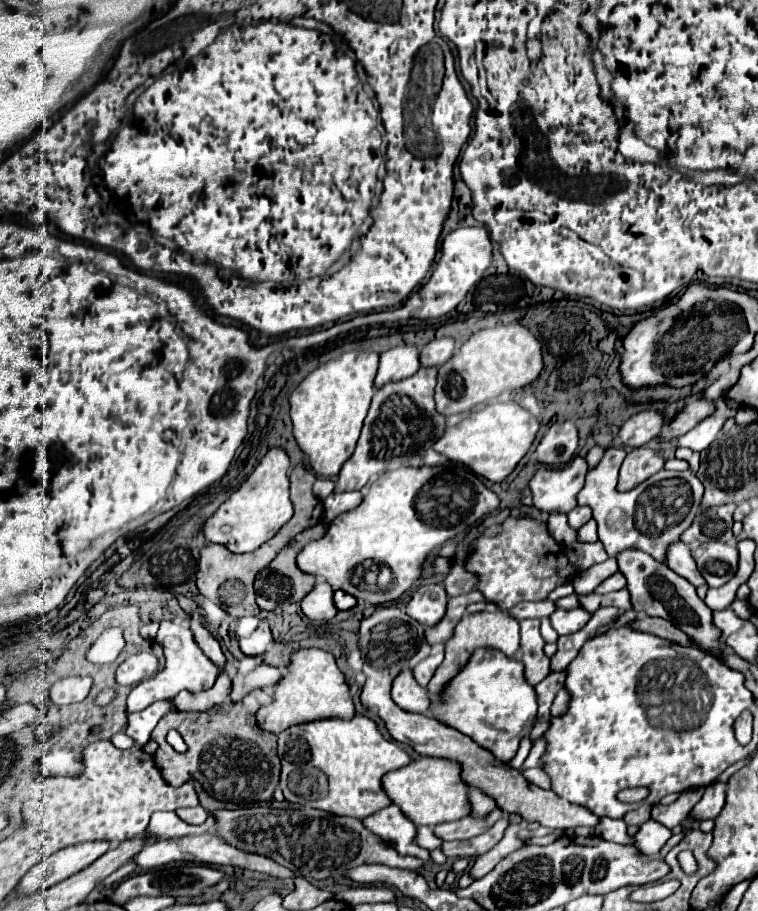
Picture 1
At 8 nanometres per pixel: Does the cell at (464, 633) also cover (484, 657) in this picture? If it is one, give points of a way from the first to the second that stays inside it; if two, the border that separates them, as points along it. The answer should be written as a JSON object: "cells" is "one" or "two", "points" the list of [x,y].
{"cells":"two","points":[[452,680],[466,667],[466,663],[468,663],[469,658],[477,648],[494,648],[503,652],[505,656],[517,656]]}

